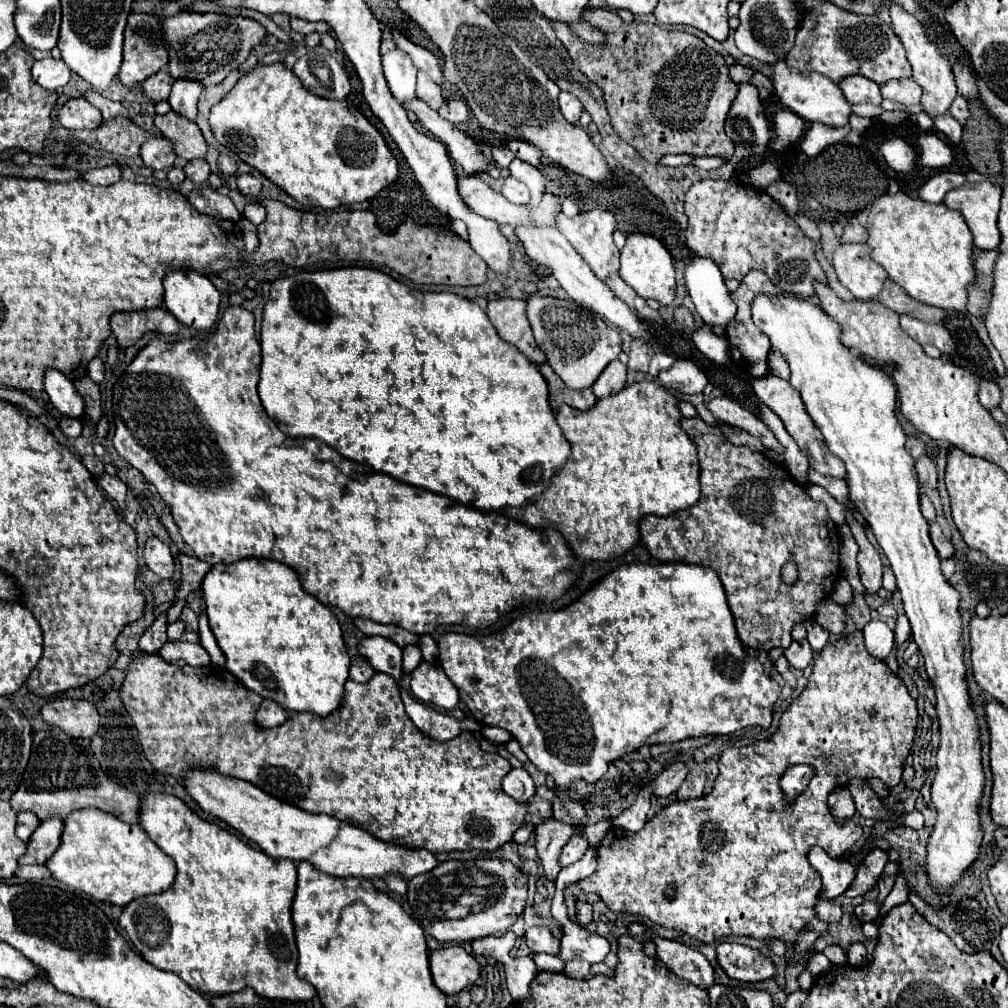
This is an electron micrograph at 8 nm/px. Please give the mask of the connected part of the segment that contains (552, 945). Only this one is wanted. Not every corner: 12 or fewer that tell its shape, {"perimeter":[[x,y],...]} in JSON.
{"perimeter":[[544,925],[526,929],[532,953],[558,953],[558,939]]}

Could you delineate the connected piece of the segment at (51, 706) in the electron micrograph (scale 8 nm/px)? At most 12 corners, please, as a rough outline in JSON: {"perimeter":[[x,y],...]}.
{"perimeter":[[56,697],[42,717],[74,739],[98,733],[98,711],[86,699]]}

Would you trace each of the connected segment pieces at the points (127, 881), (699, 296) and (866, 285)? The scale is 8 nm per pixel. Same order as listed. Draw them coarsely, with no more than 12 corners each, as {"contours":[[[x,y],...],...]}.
{"contours":[[[98,809],[64,819],[54,879],[126,907],[176,863],[140,825]],[[714,261],[684,269],[688,295],[704,323],[726,327],[736,305]],[[840,243],[832,263],[856,299],[876,299],[888,279],[866,243]]]}

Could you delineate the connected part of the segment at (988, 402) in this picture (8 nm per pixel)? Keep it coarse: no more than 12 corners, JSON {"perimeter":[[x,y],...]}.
{"perimeter":[[980,381],[978,397],[984,409],[1000,405],[994,381]]}

